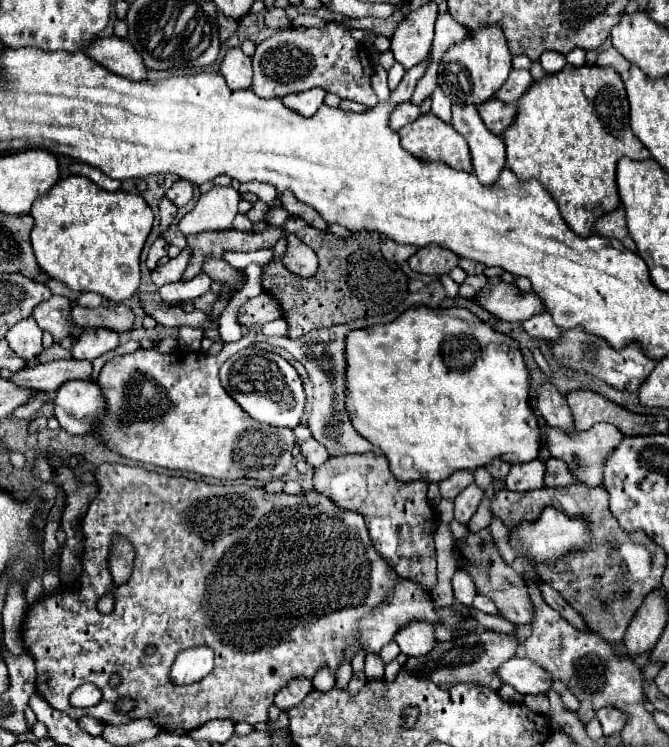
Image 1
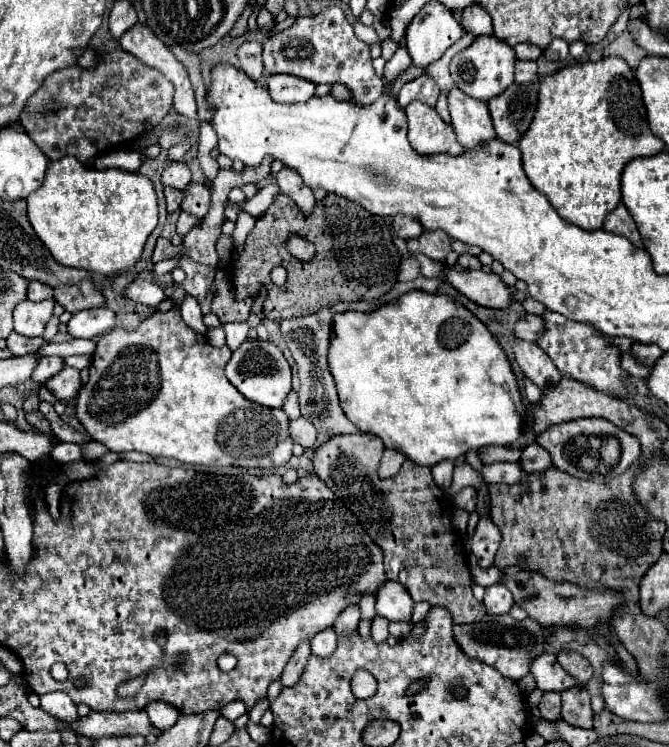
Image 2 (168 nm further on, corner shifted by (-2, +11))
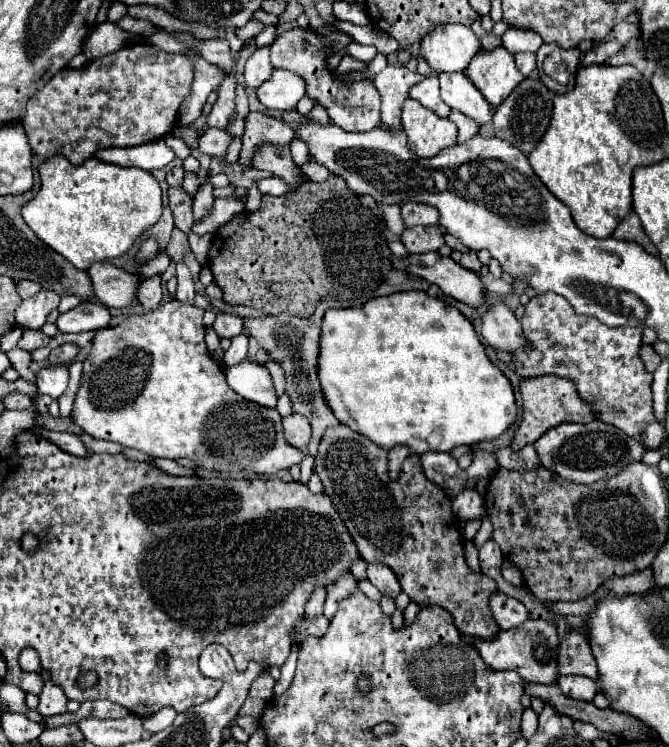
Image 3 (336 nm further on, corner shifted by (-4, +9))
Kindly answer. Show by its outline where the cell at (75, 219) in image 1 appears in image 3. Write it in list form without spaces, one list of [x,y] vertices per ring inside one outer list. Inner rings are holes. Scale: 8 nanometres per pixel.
[[[55,156],[39,166],[39,174],[41,190],[23,208],[23,220],[47,246],[65,256],[79,270],[89,270],[95,262],[105,262],[127,254],[135,240],[161,218],[161,188],[157,180],[145,170],[119,168],[97,158],[89,158],[83,162],[83,166],[73,166],[67,162],[67,158]]]

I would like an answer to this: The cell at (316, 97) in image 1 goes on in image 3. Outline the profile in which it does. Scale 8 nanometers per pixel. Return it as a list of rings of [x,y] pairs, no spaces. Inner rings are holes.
[[[275,70],[273,76],[257,88],[263,106],[271,110],[295,110],[297,102],[307,94],[305,80],[289,70]]]

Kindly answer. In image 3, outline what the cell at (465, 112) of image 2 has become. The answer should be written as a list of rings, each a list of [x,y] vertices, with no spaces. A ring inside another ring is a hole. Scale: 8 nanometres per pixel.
[[[461,72],[453,74],[439,74],[441,80],[441,98],[451,108],[459,110],[461,114],[475,120],[479,126],[491,122],[493,108],[475,88],[475,84]]]

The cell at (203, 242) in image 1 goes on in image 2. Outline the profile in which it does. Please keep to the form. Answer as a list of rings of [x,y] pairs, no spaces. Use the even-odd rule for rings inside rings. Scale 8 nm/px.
[[[191,182],[185,186],[183,190],[183,204],[181,208],[193,216],[199,216],[203,218],[207,212],[209,212],[209,202],[211,202],[211,194],[209,190],[203,186],[203,184],[197,184],[197,182]]]

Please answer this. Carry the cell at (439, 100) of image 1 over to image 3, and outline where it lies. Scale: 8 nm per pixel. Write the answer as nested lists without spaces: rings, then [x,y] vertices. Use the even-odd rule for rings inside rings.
[[[451,110],[449,120],[455,122],[457,128],[459,128],[459,138],[457,138],[459,142],[467,142],[469,138],[473,138],[473,136],[479,132],[479,126],[475,126],[475,122],[471,122],[471,118],[463,116],[463,114],[457,112],[457,110]]]

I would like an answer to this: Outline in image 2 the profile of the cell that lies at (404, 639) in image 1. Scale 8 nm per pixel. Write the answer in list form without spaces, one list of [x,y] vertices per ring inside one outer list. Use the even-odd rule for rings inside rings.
[[[385,580],[385,584],[377,590],[377,604],[375,604],[377,614],[385,616],[387,620],[411,620],[411,610],[413,610],[413,600],[405,592],[405,588],[393,580]]]

